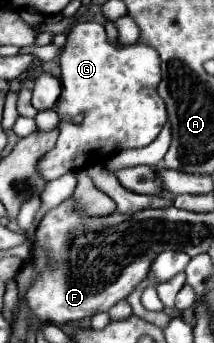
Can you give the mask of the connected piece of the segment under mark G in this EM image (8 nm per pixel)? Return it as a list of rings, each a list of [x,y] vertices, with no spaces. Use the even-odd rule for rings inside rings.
[[[84,22],[84,24],[76,24],[70,30],[68,42],[60,54],[60,68],[62,68],[62,82],[64,82],[64,92],[56,104],[58,116],[62,120],[60,136],[56,146],[48,154],[44,154],[38,162],[38,174],[46,182],[56,180],[70,172],[84,170],[94,164],[102,164],[112,156],[116,156],[120,150],[148,146],[166,124],[168,120],[166,106],[156,92],[156,86],[160,84],[160,56],[152,46],[142,42],[136,42],[136,44],[122,44],[120,40],[108,42],[108,36],[102,24]],[[76,114],[84,116],[80,124],[72,124],[72,116]]]

